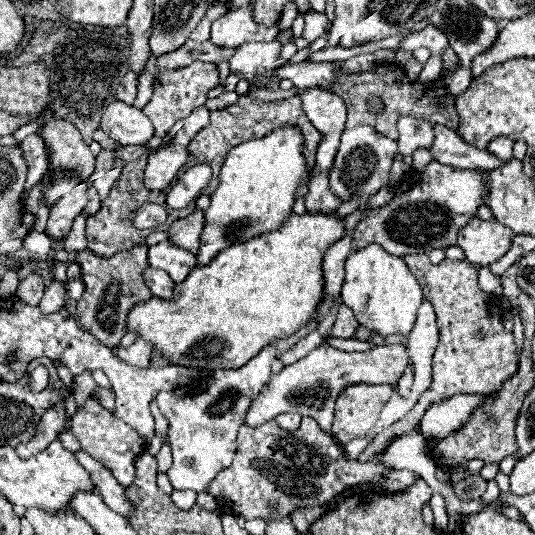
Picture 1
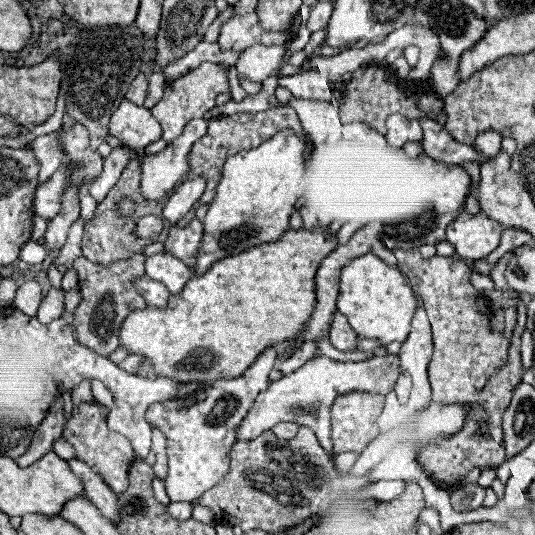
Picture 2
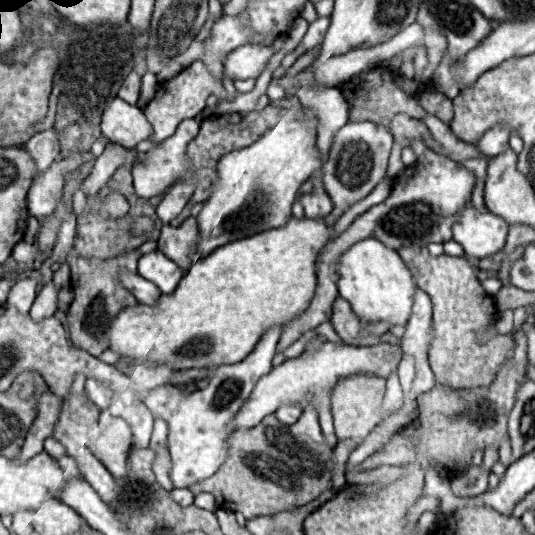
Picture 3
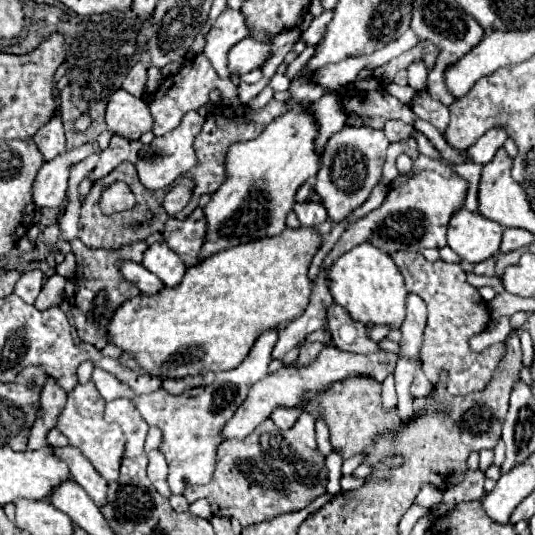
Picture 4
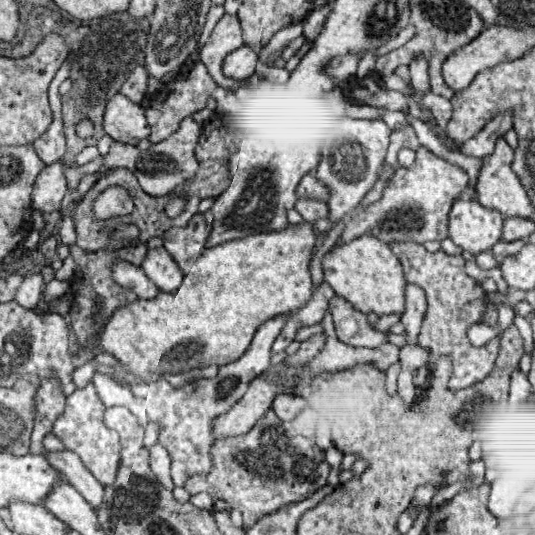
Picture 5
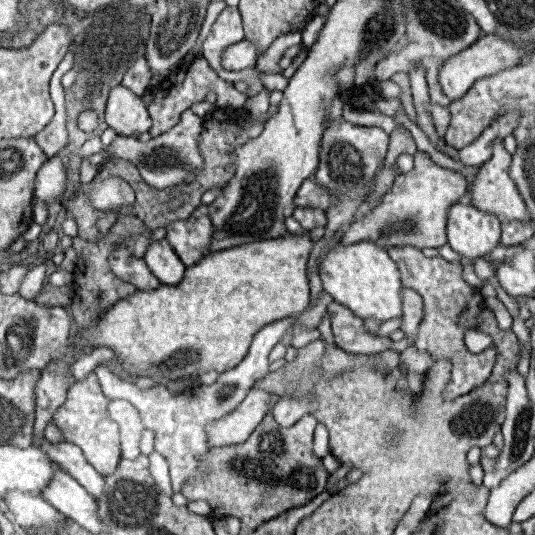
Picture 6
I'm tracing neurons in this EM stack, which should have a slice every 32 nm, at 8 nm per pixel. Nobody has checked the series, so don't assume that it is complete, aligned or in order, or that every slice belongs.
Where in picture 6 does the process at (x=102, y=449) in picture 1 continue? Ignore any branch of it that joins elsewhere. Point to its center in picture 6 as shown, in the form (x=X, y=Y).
(x=85, y=421)

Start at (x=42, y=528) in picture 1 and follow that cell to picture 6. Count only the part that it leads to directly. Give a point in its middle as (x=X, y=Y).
(x=30, y=510)

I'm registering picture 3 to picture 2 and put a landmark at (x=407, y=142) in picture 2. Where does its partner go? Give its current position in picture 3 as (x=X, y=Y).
(x=415, y=142)

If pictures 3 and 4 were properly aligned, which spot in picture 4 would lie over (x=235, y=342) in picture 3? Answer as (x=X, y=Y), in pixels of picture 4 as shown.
(x=230, y=349)

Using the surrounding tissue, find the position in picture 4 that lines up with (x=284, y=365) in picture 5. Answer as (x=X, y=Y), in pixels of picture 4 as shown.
(x=282, y=372)

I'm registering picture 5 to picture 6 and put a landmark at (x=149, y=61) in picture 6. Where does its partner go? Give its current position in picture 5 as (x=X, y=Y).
(x=147, y=68)

